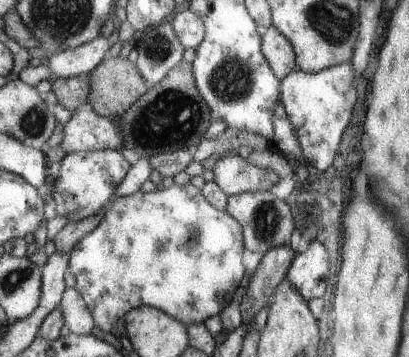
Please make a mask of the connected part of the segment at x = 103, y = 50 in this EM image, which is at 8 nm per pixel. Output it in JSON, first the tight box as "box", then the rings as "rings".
{"box":[44,35,110,78],"rings":[[[100,35],[94,41],[58,53],[44,62],[49,64],[58,78],[90,74],[104,58],[108,57],[110,47],[110,41]]]}

